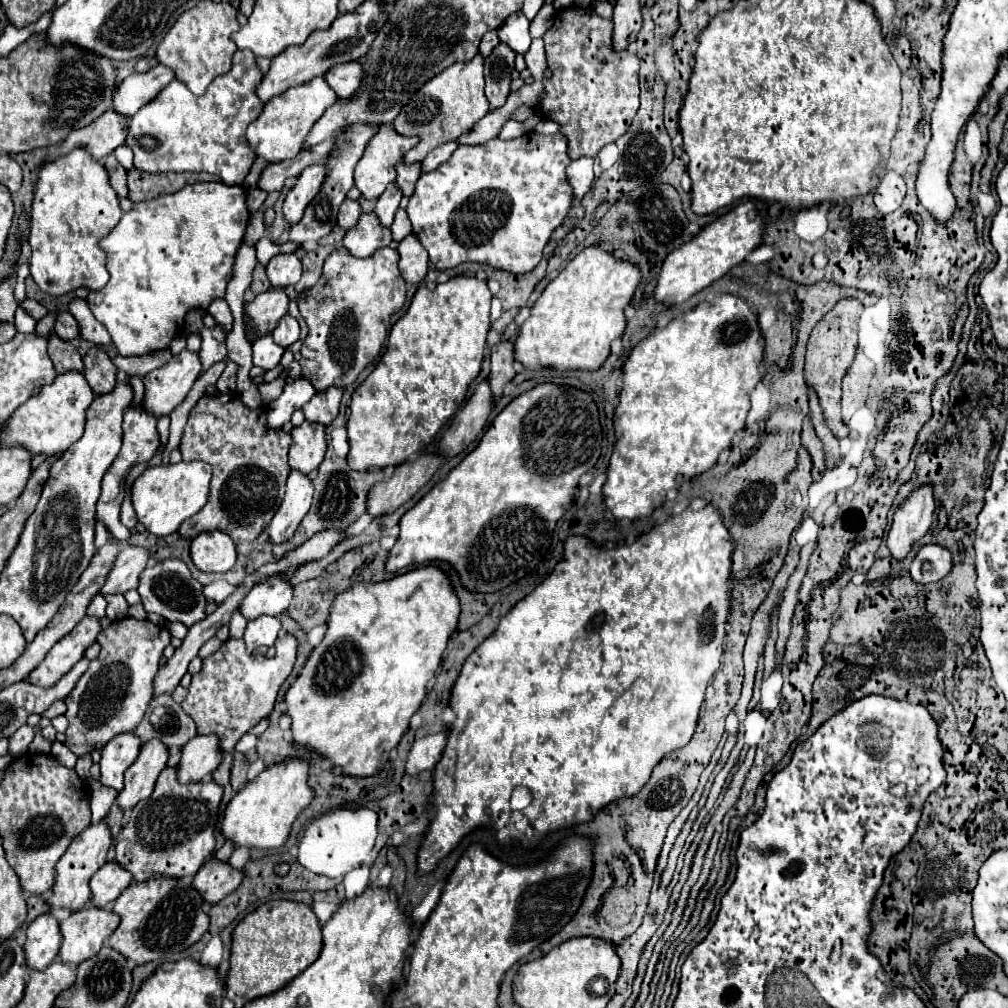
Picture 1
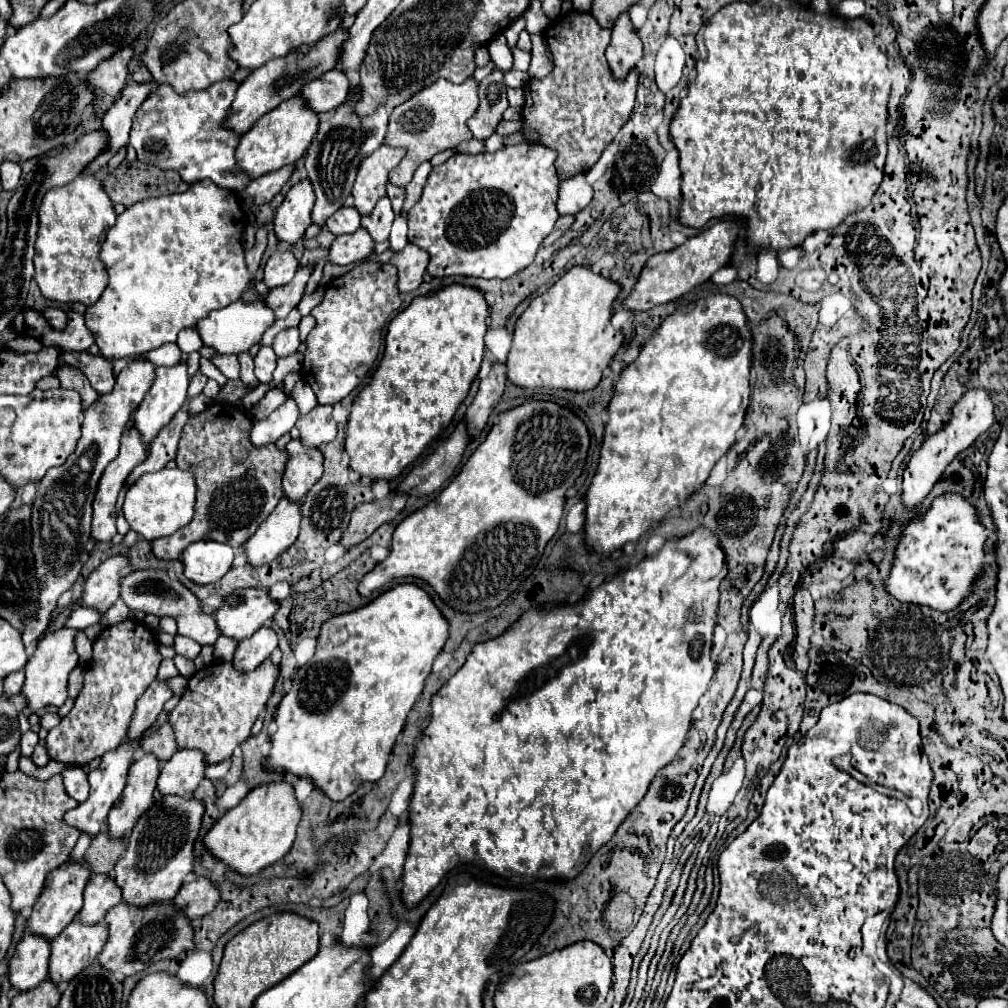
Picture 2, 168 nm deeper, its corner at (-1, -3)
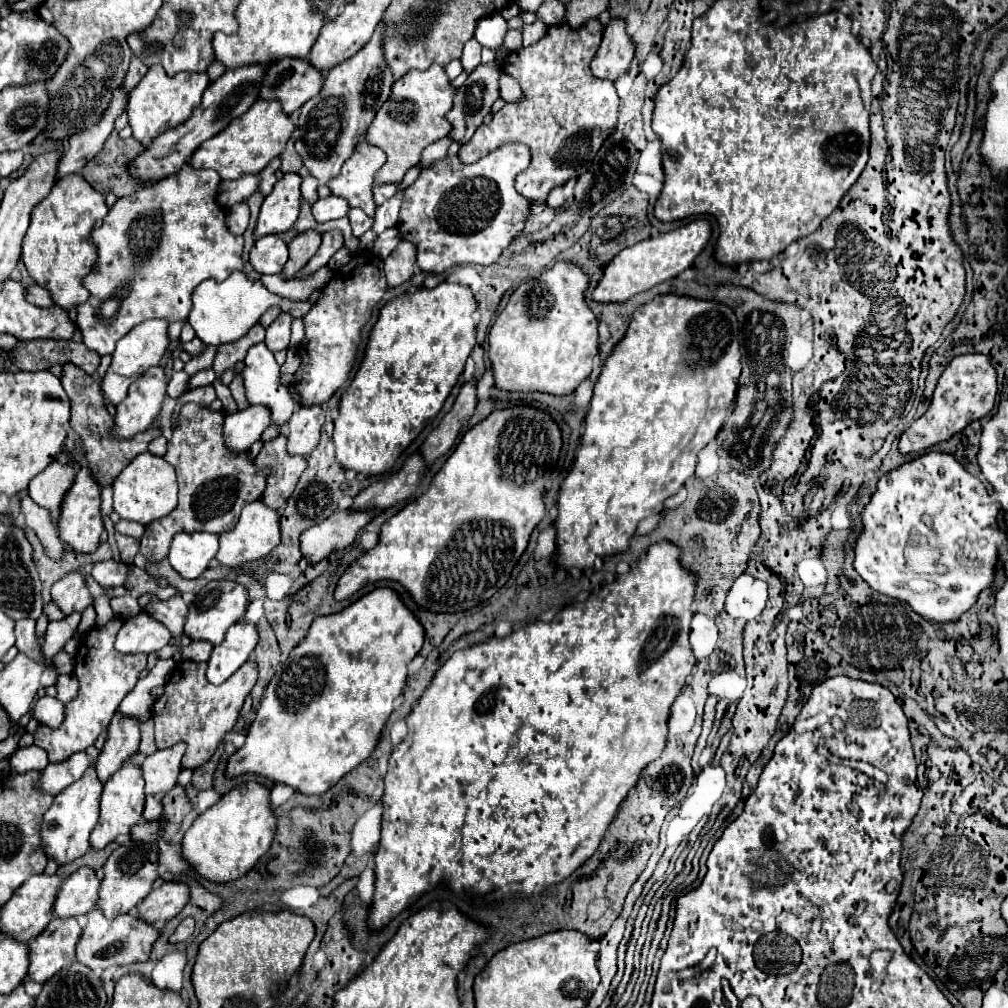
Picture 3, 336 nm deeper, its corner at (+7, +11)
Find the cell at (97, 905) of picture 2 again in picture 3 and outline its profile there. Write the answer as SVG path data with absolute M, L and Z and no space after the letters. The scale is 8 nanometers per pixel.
M81 867L75 873L71 873L55 899L53 911L57 917L79 917L91 911L97 905L97 893L99 893L101 881L97 877L97 871L91 867Z

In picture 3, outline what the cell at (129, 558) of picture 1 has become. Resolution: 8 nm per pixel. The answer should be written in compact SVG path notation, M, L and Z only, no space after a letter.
M81 569L67 573L63 579L59 579L51 589L53 601L61 607L65 615L71 615L73 611L83 611L87 605L91 605L91 593L85 581L85 573Z

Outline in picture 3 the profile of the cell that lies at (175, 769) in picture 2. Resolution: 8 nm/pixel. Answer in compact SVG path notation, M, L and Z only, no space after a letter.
M177 743L167 749L159 749L143 761L143 779L147 795L165 795L177 785L181 773L181 757L185 755L185 743Z

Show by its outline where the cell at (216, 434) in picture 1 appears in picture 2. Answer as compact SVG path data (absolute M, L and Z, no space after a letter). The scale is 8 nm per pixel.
M213 403L203 413L189 417L179 441L177 467L193 473L195 477L195 515L187 527L151 543L151 551L157 559L181 559L181 553L189 543L203 539L239 547L277 507L283 497L281 477L285 451L279 451L275 445L253 447L249 443L251 425L253 419L247 413L227 403Z

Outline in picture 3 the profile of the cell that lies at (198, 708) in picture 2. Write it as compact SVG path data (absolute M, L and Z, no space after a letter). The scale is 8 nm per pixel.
M181 661L173 669L169 685L165 685L165 693L153 705L153 721L155 721L155 743L159 749L171 747L179 741L187 745L183 767L195 769L211 759L217 745L223 737L235 727L239 711L243 707L245 697L257 683L257 665L255 661L247 661L241 665L233 677L229 677L221 685L213 685L205 677L207 663Z

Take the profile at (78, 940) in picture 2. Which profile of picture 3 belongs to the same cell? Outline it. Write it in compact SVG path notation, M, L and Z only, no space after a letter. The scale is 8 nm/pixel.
M51 919L47 929L29 941L29 977L37 983L45 983L63 967L75 961L75 947L81 939L81 927L77 919Z

